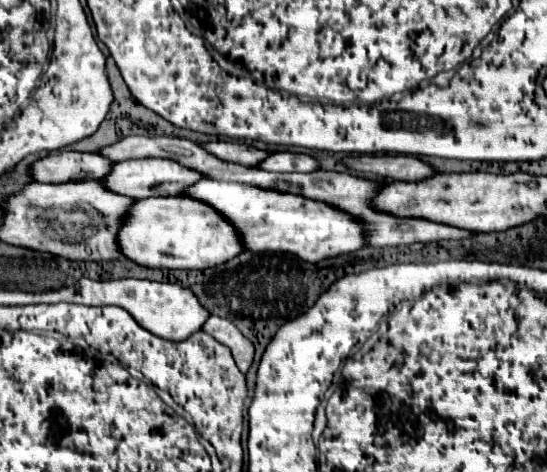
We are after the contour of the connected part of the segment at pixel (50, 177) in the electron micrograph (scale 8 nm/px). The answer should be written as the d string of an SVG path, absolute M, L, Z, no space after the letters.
M60 151L52 153L32 165L32 175L40 183L64 183L64 181L84 181L100 179L108 175L114 161L100 153L82 151Z

